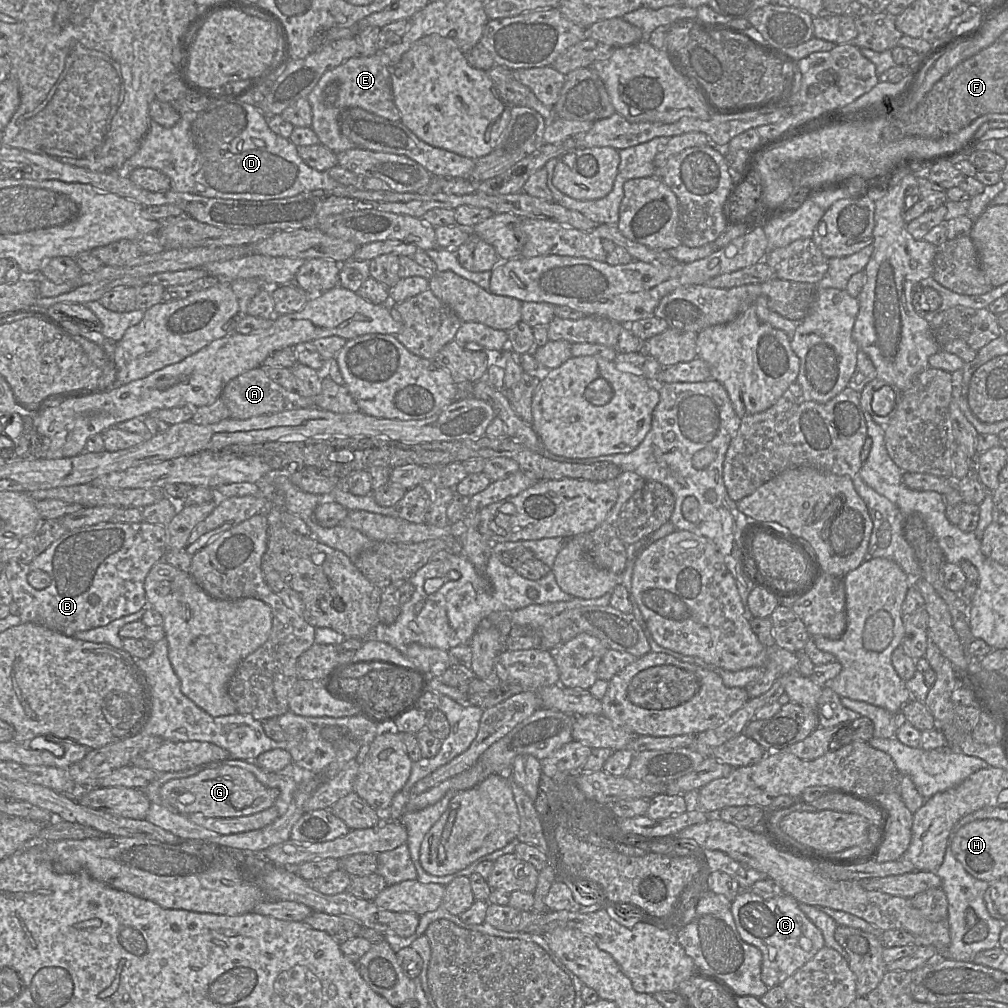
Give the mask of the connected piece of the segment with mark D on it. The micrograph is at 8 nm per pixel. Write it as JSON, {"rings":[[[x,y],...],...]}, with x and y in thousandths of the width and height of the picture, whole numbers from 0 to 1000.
{"rings":[[[236,99],[210,100],[196,111],[180,115],[171,126],[152,121],[137,150],[123,161],[118,172],[128,174],[135,167],[152,167],[166,174],[174,190],[186,190],[205,196],[260,199],[294,194],[313,188],[329,188],[341,185],[323,170],[306,165],[297,155],[295,146],[284,137],[273,133],[264,122],[260,110]]]}

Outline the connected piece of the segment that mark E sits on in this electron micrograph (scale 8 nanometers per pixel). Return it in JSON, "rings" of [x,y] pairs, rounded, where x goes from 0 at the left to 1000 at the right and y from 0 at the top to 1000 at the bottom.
{"rings":[[[377,53],[347,58],[322,71],[306,93],[305,99],[310,109],[309,127],[317,143],[331,152],[354,147],[353,143],[338,131],[336,114],[344,107],[355,106],[387,120],[398,119],[397,111],[391,102],[387,67]]]}

